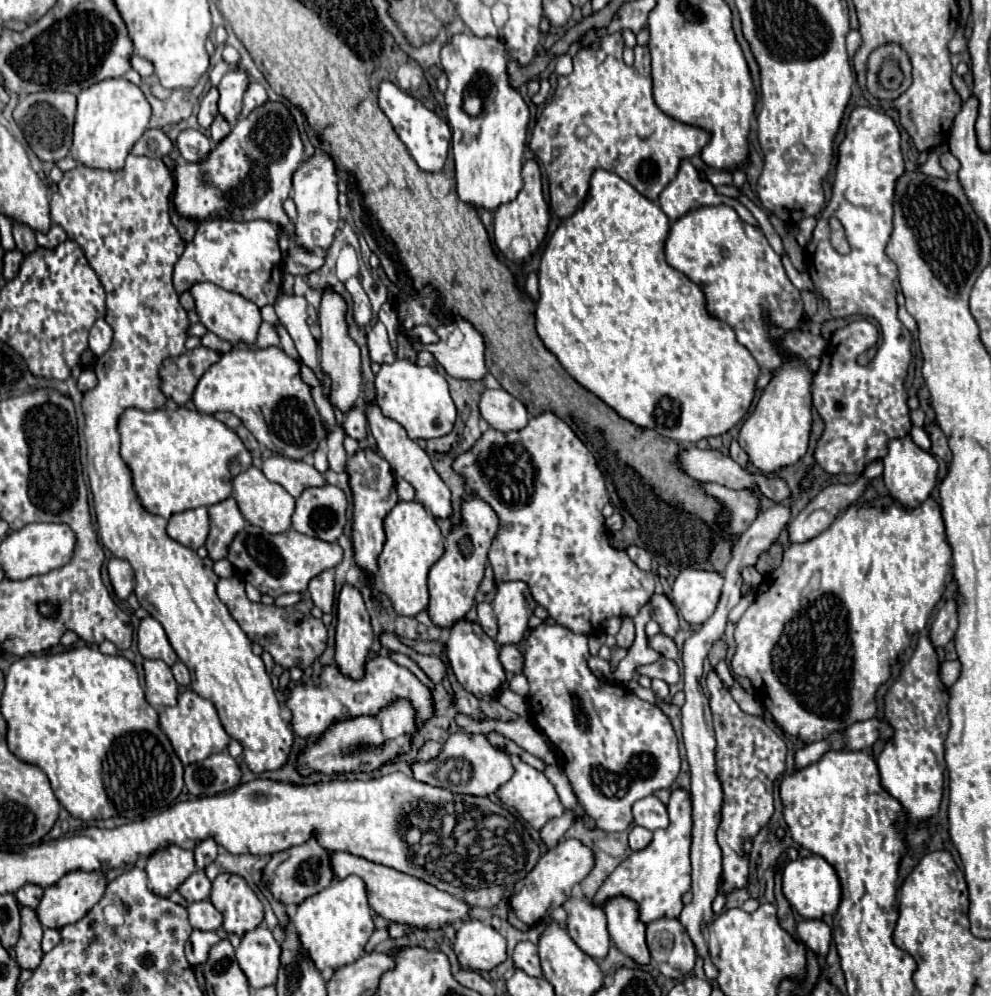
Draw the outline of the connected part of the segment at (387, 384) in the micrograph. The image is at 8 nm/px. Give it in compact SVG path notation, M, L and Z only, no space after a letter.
M396 359L392 365L382 365L374 379L376 389L376 405L380 411L398 421L410 439L434 439L452 431L456 419L456 407L446 379L432 367L420 367L416 363L408 363L404 359Z

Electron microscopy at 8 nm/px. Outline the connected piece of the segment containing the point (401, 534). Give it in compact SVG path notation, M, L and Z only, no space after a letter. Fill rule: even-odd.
M398 501L384 519L386 543L378 559L378 575L382 579L382 591L392 601L392 607L400 615L416 615L428 605L428 571L444 553L444 537L436 519L418 501Z

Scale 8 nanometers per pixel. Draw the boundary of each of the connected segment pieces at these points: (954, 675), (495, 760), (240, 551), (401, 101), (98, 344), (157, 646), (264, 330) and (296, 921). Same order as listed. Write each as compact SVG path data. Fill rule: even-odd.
M946 661L940 665L940 679L946 687L952 687L960 677L960 661Z
M456 731L448 737L442 753L434 761L414 763L412 773L414 773L414 779L434 787L450 789L452 793L488 797L488 795L494 795L514 775L514 767L510 763L510 755L490 745L486 735Z
M246 525L234 537L228 551L228 561L236 567L242 581L252 583L260 593L280 597L284 593L306 593L310 579L342 561L342 549L338 543L308 537L294 529L270 535L254 525Z
M382 81L378 85L378 105L384 111L384 115L390 119L390 123L394 125L394 131L406 145L406 149L408 149L410 157L416 161L416 165L422 171L442 171L442 167L446 163L450 139L452 139L448 123L442 121L434 111L424 107L422 101L418 101L410 93L402 91L392 81Z
M98 319L90 329L90 339L88 341L90 341L90 349L92 349L94 355L106 353L106 349L112 343L112 327L104 319Z
M148 615L146 619L142 619L136 635L138 635L138 651L144 659L160 659L168 667L172 667L178 661L174 649L172 649L172 659L170 659L168 637L164 633L164 627L154 617Z
M262 323L254 347L262 349L262 347L278 347L278 345L280 345L280 337L278 337L276 329L270 323Z
M356 875L334 879L330 887L310 895L298 905L292 917L292 927L300 935L300 943L310 953L310 959L318 971L324 971L326 967L340 969L354 963L364 953L364 945L374 931L374 919L370 915L366 897L366 883Z

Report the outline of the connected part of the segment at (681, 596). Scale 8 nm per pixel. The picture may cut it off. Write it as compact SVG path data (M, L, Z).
M684 569L672 585L672 605L690 623L702 625L720 601L724 575L716 571Z

